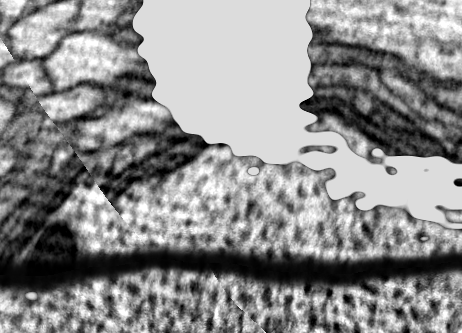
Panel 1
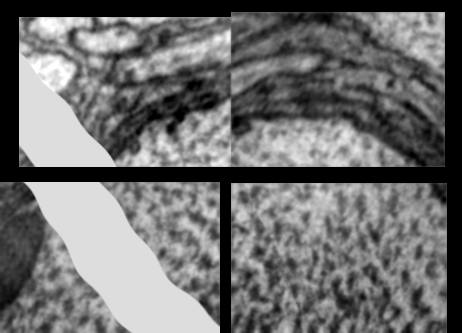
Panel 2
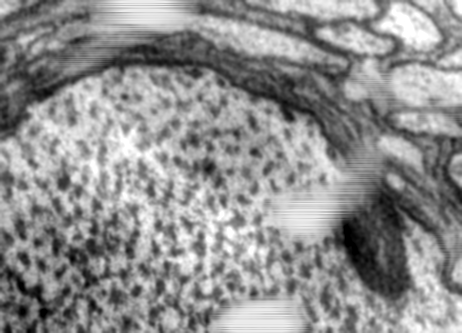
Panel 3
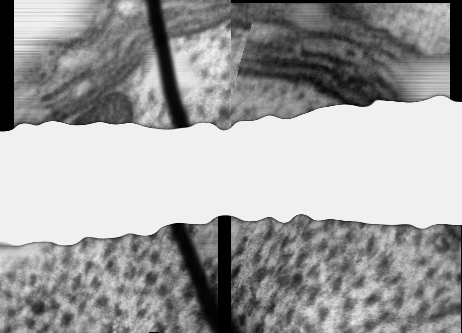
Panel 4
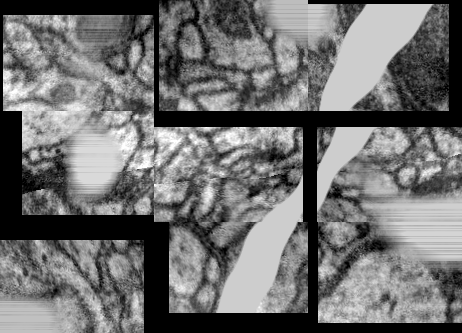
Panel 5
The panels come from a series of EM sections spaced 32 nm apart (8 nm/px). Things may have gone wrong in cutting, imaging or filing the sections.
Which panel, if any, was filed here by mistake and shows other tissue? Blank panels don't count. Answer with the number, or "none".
5

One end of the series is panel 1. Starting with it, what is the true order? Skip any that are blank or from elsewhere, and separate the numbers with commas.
1, 2, 4, 3

